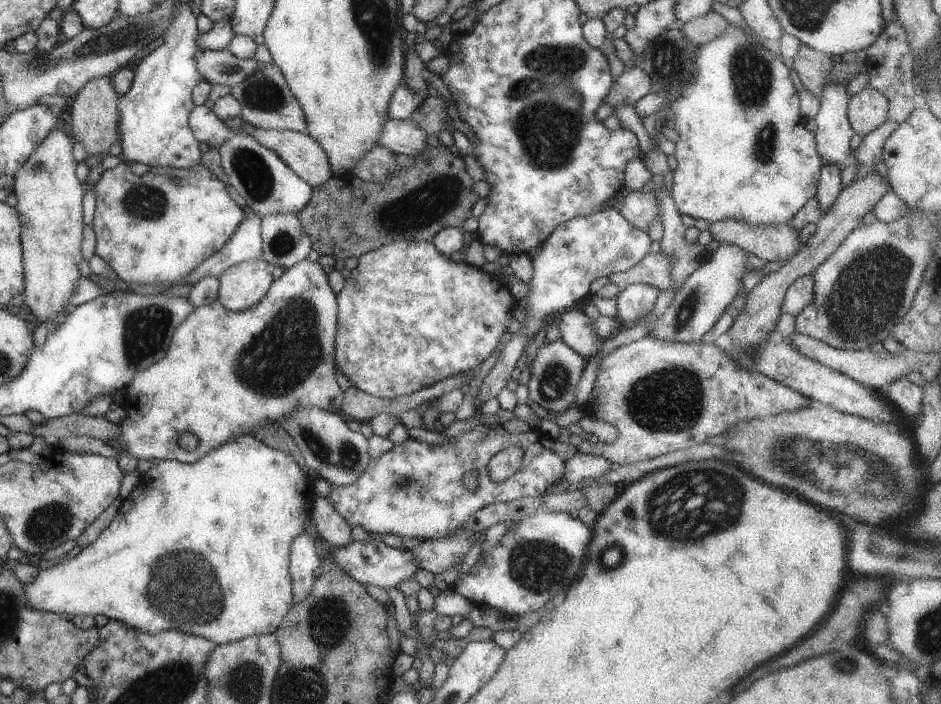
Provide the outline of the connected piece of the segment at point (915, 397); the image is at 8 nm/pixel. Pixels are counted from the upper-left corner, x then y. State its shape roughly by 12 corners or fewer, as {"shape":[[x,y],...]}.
{"shape":[[898,377],[887,400],[909,419],[919,418],[922,388]]}

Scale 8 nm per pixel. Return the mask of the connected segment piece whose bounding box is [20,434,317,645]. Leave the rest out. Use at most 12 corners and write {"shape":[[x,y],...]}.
{"shape":[[239,435],[153,461],[25,607],[274,633],[316,495]]}

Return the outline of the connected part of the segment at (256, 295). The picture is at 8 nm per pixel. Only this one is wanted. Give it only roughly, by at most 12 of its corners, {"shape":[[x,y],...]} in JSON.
{"shape":[[257,258],[219,273],[216,302],[251,309],[274,282]]}

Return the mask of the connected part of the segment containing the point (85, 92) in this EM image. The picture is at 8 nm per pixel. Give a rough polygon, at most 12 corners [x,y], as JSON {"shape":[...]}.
{"shape":[[111,74],[75,94],[71,132],[87,156],[118,140]]}

